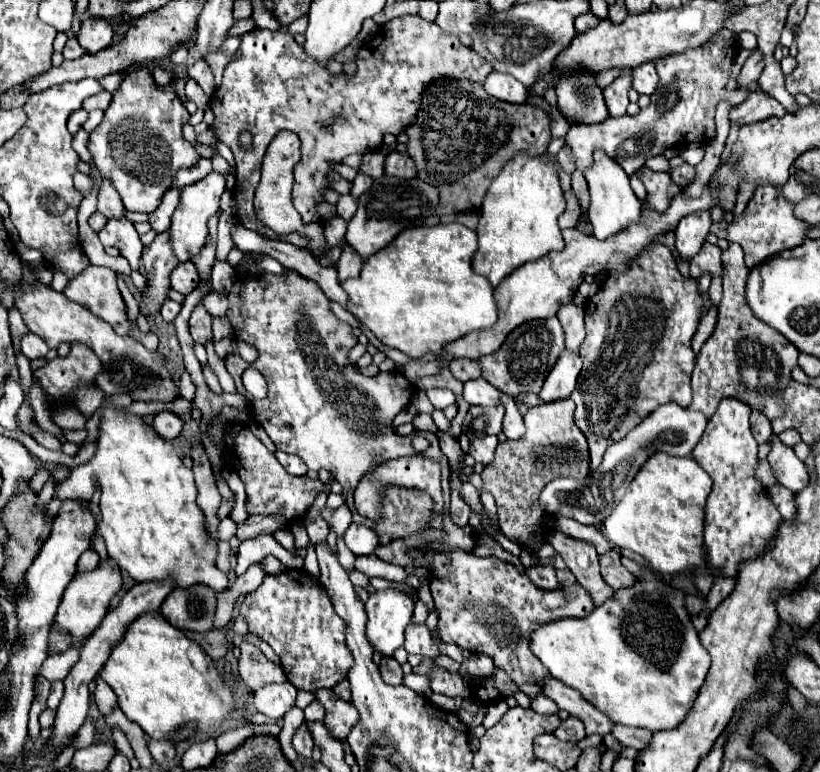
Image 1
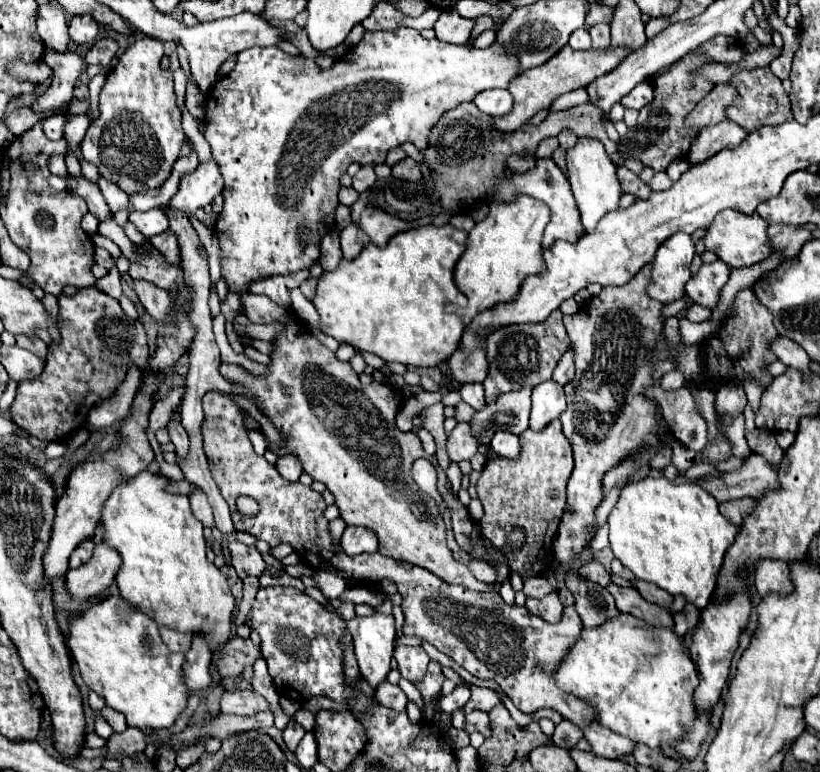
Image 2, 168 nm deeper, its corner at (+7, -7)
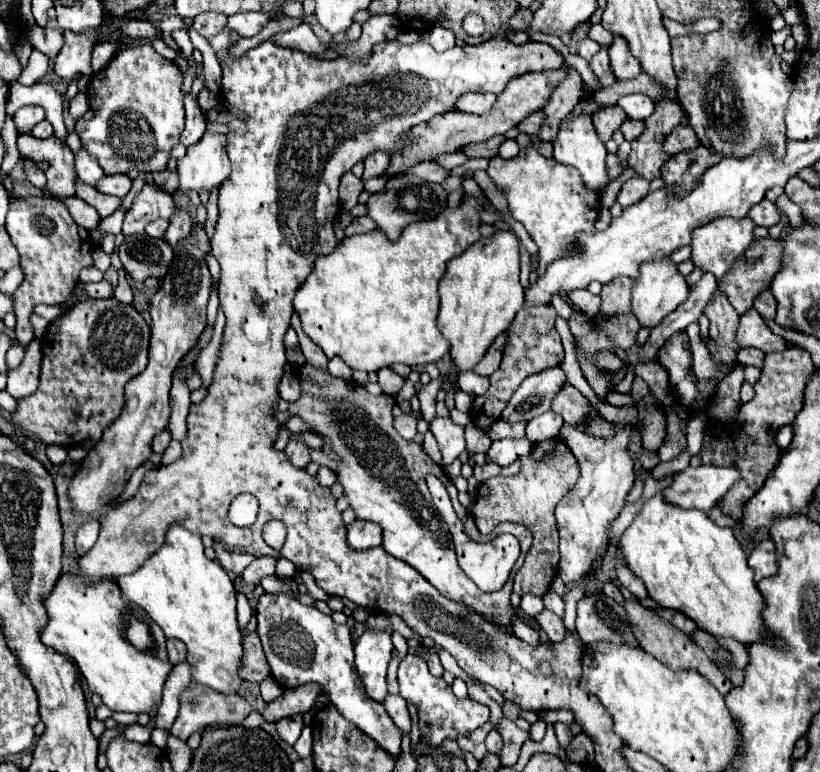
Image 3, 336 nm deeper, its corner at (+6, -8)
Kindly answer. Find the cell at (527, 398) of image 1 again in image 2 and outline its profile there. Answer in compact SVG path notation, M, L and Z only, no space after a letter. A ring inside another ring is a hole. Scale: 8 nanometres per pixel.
M521 387L519 391L509 391L499 395L497 401L485 405L471 419L471 429L477 439L493 437L495 431L511 431L521 435L529 427L531 411L531 387Z

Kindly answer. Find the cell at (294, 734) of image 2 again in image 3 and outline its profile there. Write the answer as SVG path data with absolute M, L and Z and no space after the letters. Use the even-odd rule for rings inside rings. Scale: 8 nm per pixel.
M290 716L290 718L280 720L280 724L276 724L276 730L278 730L280 738L282 738L284 742L288 742L290 746L296 744L296 740L300 738L302 728L304 728L302 716Z

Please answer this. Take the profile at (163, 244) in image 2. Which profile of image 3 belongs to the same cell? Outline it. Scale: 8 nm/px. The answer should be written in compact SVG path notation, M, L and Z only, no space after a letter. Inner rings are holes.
M178 206L178 208L176 208L176 220L170 220L170 226L168 226L168 230L166 230L164 240L166 240L172 248L176 248L180 240L184 240L186 236L190 236L192 224L194 224L194 222L192 222L190 214L188 214L184 208Z

